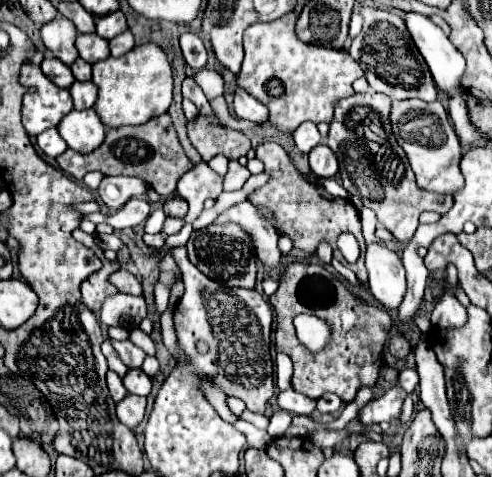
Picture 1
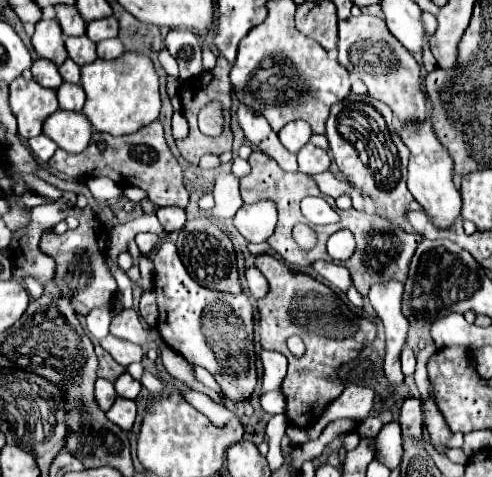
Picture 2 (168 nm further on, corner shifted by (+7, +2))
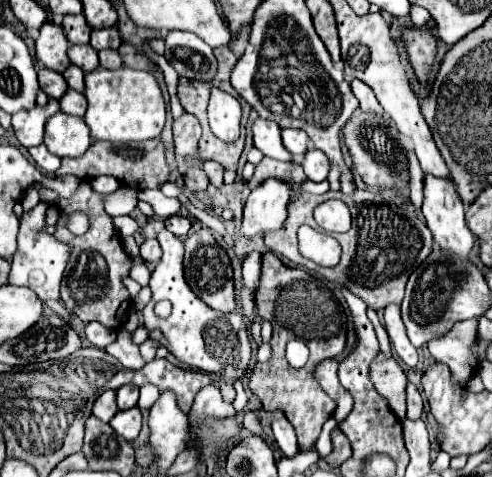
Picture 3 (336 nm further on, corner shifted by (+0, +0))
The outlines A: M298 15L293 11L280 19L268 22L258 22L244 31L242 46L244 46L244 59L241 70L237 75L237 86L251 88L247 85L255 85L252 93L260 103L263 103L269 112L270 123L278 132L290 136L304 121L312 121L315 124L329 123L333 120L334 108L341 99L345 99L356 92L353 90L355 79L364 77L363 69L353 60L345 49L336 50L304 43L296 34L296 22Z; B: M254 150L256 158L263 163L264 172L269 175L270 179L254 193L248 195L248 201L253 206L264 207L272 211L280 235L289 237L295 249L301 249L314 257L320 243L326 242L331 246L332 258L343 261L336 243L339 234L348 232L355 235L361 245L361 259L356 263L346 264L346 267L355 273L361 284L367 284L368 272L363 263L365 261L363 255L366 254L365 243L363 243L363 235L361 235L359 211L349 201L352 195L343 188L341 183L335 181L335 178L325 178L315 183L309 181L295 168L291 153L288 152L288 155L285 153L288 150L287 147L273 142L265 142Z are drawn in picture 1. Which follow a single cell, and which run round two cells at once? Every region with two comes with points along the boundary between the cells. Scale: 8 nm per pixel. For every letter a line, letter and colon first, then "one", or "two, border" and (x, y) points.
A: one
B: two, border (321, 181), (320, 183), (333, 196), (348, 199)

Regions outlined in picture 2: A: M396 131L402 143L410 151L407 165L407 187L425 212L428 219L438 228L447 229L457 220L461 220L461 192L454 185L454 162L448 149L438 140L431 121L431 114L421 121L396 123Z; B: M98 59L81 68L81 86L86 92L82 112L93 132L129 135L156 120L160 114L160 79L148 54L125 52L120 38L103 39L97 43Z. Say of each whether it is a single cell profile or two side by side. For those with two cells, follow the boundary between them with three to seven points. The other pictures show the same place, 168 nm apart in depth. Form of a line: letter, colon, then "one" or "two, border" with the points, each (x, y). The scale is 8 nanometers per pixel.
A: one
B: two, border (125, 52), (113, 59), (98, 58)

